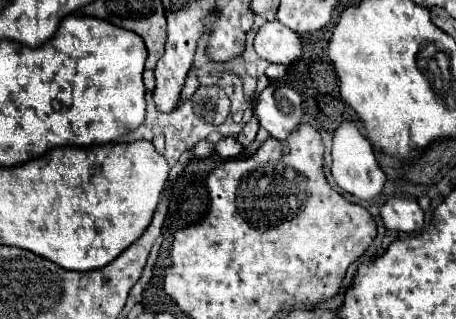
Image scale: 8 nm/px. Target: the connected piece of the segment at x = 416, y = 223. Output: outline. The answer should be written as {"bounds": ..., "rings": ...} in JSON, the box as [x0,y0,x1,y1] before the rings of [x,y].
{"bounds":[380,198,424,232],"rings":[[[390,198],[380,208],[380,218],[388,230],[418,232],[424,226],[424,212],[416,200]]]}

